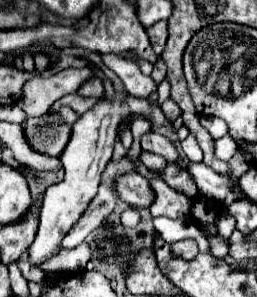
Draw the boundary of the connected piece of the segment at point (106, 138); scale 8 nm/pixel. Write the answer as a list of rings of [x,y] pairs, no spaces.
[[[127,91],[123,93],[113,93],[113,99],[101,97],[91,111],[87,111],[73,127],[73,135],[69,145],[65,147],[63,155],[61,155],[61,163],[65,167],[65,179],[61,183],[55,183],[47,189],[45,199],[43,199],[43,207],[41,207],[41,219],[39,219],[39,231],[37,237],[33,241],[33,245],[29,247],[29,261],[35,265],[39,259],[45,257],[53,257],[63,235],[67,235],[67,231],[73,227],[73,223],[77,223],[77,219],[81,217],[81,213],[87,209],[87,205],[91,203],[91,199],[97,195],[97,187],[101,183],[101,173],[103,167],[107,167],[109,159],[113,157],[113,145],[115,145],[115,137],[117,137],[117,129],[121,125],[121,121],[129,115],[135,113],[143,113],[151,117],[153,127],[157,125],[167,125],[167,119],[163,115],[163,111],[149,103],[149,99],[139,99],[129,95]]]

